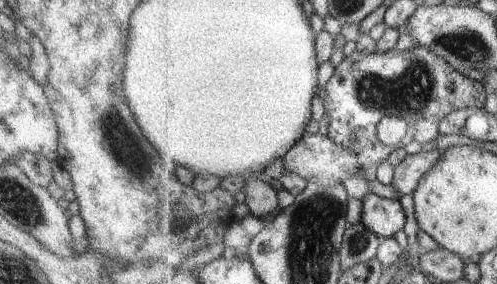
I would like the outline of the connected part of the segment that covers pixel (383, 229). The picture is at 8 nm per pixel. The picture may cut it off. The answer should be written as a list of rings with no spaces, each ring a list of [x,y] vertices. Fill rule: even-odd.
[[[367,194],[363,196],[362,202],[361,222],[370,232],[386,239],[403,230],[406,214],[399,199],[388,200],[376,194]]]

